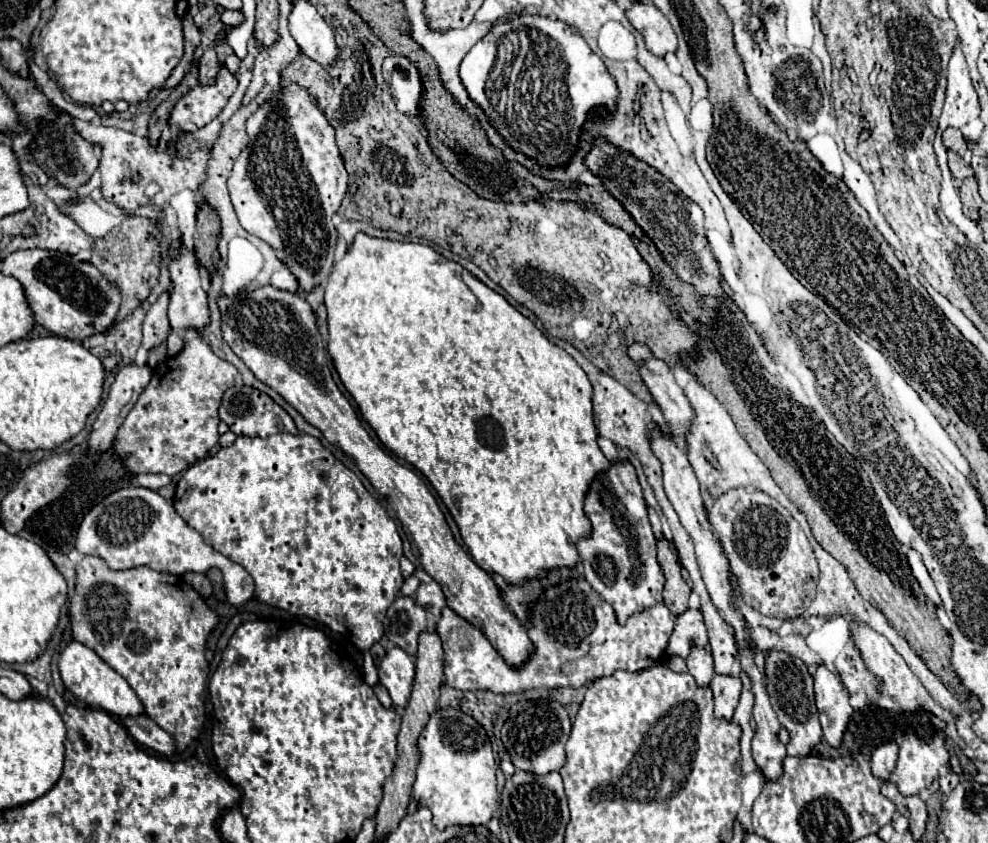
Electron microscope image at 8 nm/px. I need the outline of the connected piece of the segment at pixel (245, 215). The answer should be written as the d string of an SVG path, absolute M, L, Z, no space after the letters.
M289 83L281 87L275 97L259 105L259 111L255 111L247 119L245 127L249 135L249 145L237 157L227 181L231 203L237 211L241 227L247 233L263 239L279 253L281 261L297 279L297 295L307 297L315 287L325 283L331 273L337 247L337 229L331 219L337 213L349 187L349 175L335 143L335 129L331 127L331 123L327 123L323 111L319 111L315 95L311 95L299 83Z

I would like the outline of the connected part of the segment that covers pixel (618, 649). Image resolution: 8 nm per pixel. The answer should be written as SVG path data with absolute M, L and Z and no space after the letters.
M579 577L579 579L567 579L567 581L561 581L559 585L547 587L539 595L539 599L529 607L529 621L525 623L525 631L533 641L535 651L529 655L529 659L521 667L511 667L477 627L467 623L463 617L455 615L455 611L451 611L449 607L443 609L441 621L437 623L437 633L441 637L443 651L445 651L445 679L449 687L459 691L483 689L497 695L507 695L507 693L519 693L529 689L553 689L553 687L579 689L595 679L609 677L619 669L643 671L655 665L667 665L667 657L669 657L667 639L675 629L675 619L677 617L671 615L671 611L667 611L665 603L655 603L655 607L649 607L647 611L635 613L631 619L627 619L623 627L615 619L615 609L605 599L599 599L597 591L583 577Z

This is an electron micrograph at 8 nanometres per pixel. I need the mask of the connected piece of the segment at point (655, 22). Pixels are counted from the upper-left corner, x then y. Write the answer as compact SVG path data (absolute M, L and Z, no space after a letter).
M637 1L631 11L627 11L629 23L643 35L645 47L657 57L677 51L677 35L667 21L667 17L651 3Z

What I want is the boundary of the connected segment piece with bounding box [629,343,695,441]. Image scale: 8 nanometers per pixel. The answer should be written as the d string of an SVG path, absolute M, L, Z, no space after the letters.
M631 345L629 357L641 365L641 377L669 421L671 435L679 435L679 439L687 441L687 423L693 423L695 411L691 411L691 403L677 385L671 369L661 359L655 359L647 345Z

